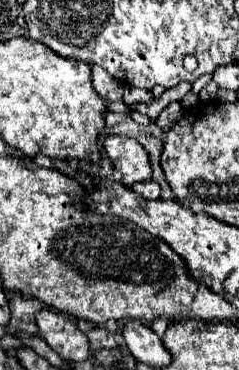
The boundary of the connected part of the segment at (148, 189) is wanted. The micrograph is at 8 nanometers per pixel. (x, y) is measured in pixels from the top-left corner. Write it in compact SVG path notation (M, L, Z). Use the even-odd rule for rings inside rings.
M151 179L151 181L141 181L141 183L133 183L131 185L131 189L135 191L135 193L139 193L139 195L143 195L145 199L149 199L149 201L153 201L153 199L157 199L159 197L159 185Z

